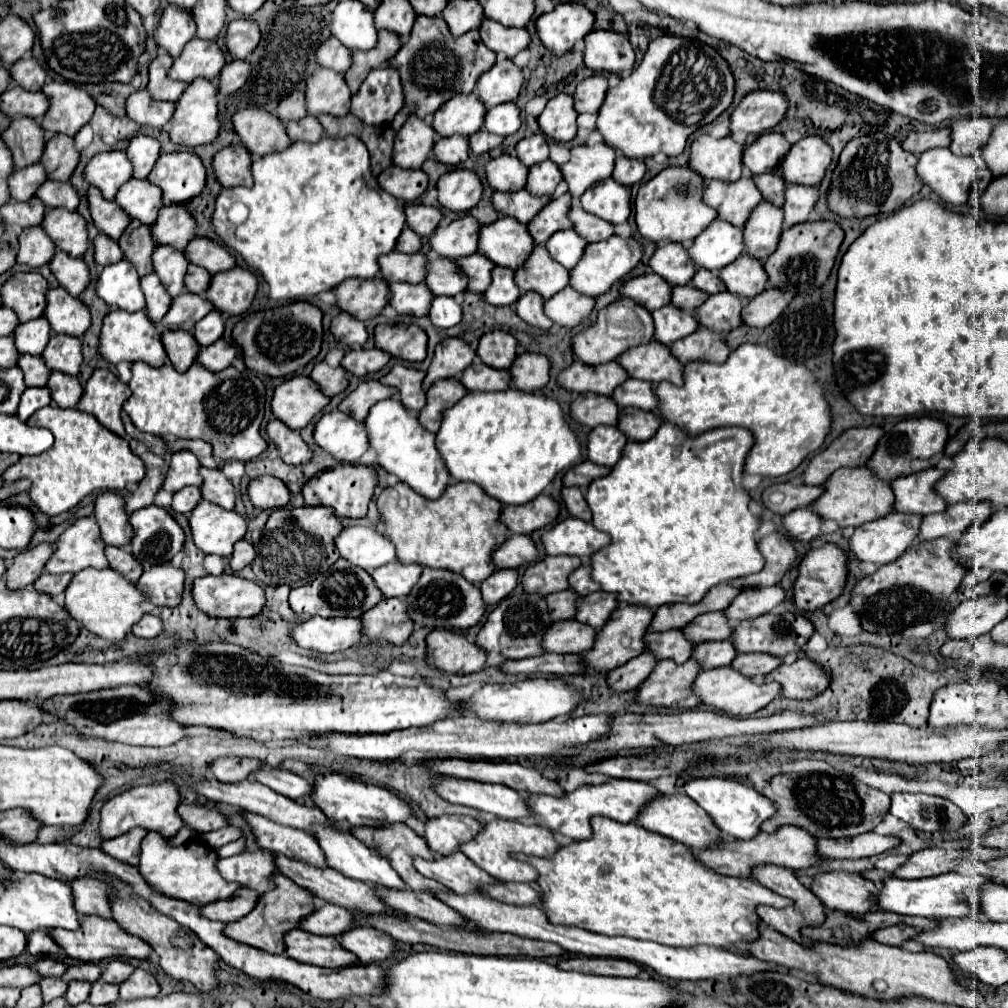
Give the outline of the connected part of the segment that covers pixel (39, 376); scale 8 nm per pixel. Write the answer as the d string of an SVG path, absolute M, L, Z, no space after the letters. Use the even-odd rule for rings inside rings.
M22 354L18 358L18 368L24 372L26 386L36 386L36 388L46 386L48 376L50 376L50 370L46 368L46 364L44 364L44 360L40 356Z

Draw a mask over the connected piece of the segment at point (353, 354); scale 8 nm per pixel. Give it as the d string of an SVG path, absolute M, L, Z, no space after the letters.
M356 348L350 350L344 358L342 358L342 368L348 370L354 376L366 376L372 372L378 372L380 368L384 368L390 360L390 354L378 350L378 348Z

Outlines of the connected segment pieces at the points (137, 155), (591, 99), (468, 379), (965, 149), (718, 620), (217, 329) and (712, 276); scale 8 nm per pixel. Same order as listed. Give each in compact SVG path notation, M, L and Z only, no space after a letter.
M134 136L126 148L126 156L132 162L132 178L146 178L148 172L152 170L154 162L160 156L160 144L158 140L150 138L150 136Z
M590 76L586 80L582 80L578 86L576 86L576 92L574 92L574 110L578 114L582 112L592 112L596 114L604 102L604 96L606 96L606 90L608 90L608 80L606 76Z
M474 360L460 378L462 386L466 386L468 392L498 392L510 388L510 372L508 370L496 370L480 360Z
M960 118L952 122L950 130L952 130L952 142L948 148L956 156L970 156L976 154L984 146L984 142L988 142L992 134L992 124L988 120Z
M708 612L694 618L694 622L682 630L686 630L686 638L690 638L690 642L698 644L710 640L728 640L732 634L732 624L724 618L722 612Z
M212 310L206 314L196 326L194 326L194 338L200 342L200 346L210 346L216 342L224 332L224 318L218 310Z
M706 268L696 270L696 274L692 278L692 284L694 284L694 288L698 288L698 290L702 290L706 294L716 294L716 292L726 290L722 280L716 276L716 272L710 272Z

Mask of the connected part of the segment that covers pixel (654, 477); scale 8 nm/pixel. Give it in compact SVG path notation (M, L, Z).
M662 424L658 428L658 432L646 442L628 442L624 446L624 452L622 452L620 460L612 466L610 474L590 482L590 486L586 490L586 502L588 502L590 510L592 510L592 526L610 536L610 544L604 546L602 550L594 552L592 558L590 558L590 568L592 568L594 582L598 582L604 592L616 594L618 602L626 602L626 604L634 604L634 606L646 606L650 610L656 610L658 606L672 604L672 602L696 604L696 602L700 602L704 598L704 594L712 586L728 582L728 580L734 580L734 578L740 578L740 576L748 576L748 574L760 572L762 566L764 566L764 558L758 552L758 542L754 540L754 532L758 530L760 520L750 512L750 508L748 508L750 496L744 492L744 488L740 484L742 474L744 474L744 460L746 460L746 454L750 450L750 444L754 444L754 438L750 436L750 432L745 428L716 428L710 430L710 434L702 434L698 438L690 438L690 436L686 436L682 430L678 430L672 424Z

